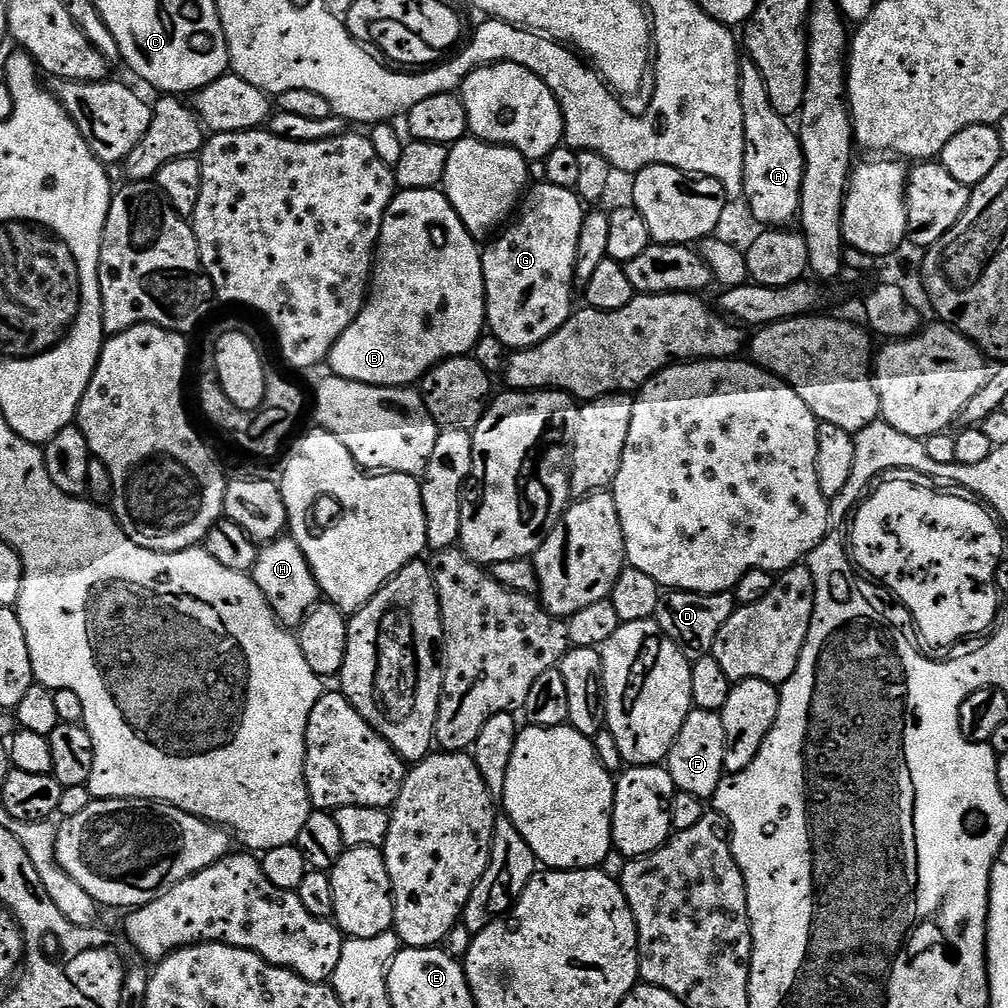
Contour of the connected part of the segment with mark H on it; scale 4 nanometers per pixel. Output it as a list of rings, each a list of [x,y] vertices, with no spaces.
[[[285,534],[263,545],[257,551],[256,564],[250,575],[258,590],[262,590],[272,613],[289,630],[299,629],[300,623],[307,618],[313,606],[321,603],[322,593],[311,566],[306,562],[306,554],[302,554],[302,546],[298,546],[291,535]]]

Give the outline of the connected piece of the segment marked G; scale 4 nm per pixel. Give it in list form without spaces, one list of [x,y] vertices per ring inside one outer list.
[[[537,183],[533,192],[523,197],[518,208],[520,217],[513,228],[505,227],[500,237],[489,248],[483,249],[484,297],[488,303],[487,327],[508,350],[523,350],[538,346],[550,334],[559,330],[572,317],[572,288],[576,279],[578,234],[582,234],[585,205],[571,188]]]

